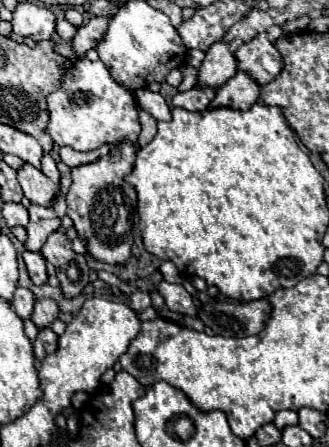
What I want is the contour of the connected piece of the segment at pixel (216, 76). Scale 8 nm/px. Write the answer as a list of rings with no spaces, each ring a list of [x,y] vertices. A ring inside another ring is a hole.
[[[216,41],[208,53],[204,63],[200,65],[198,73],[198,85],[208,83],[208,87],[222,87],[230,77],[234,77],[238,71],[236,55],[230,51],[230,45],[226,41]]]

